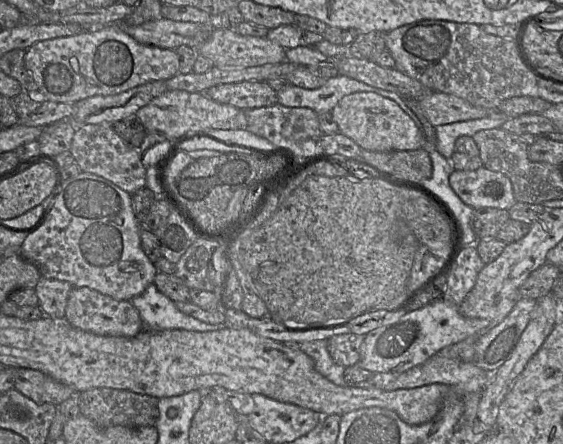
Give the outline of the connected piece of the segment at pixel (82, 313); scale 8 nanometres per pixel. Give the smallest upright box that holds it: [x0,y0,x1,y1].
[65,287,144,337]

